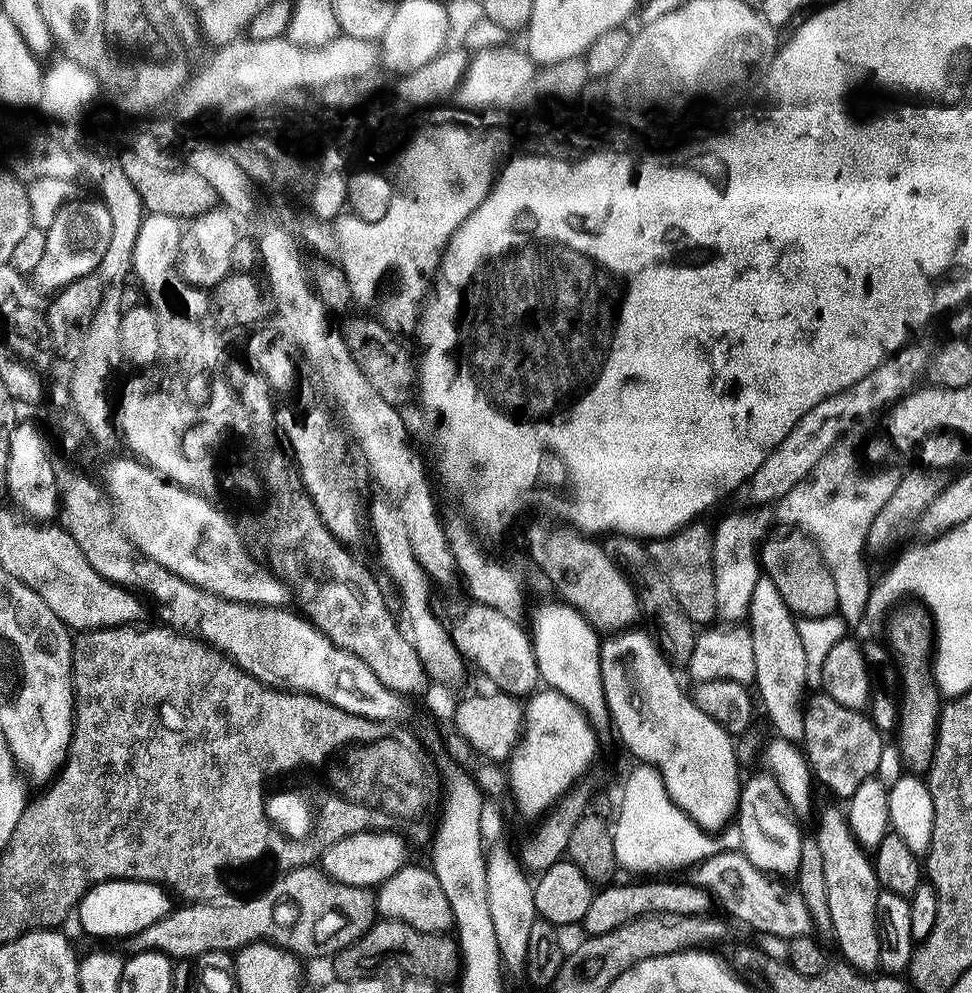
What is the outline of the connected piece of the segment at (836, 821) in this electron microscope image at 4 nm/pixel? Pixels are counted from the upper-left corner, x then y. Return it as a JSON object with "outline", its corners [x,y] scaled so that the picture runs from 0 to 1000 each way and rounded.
{"outline":[[[852,814],[845,824],[840,845],[849,869],[854,922],[858,930],[858,949],[862,951],[865,966],[889,982],[900,982],[906,971],[905,931],[902,928],[903,904],[906,900],[901,874],[873,834],[871,821],[864,815]]]}

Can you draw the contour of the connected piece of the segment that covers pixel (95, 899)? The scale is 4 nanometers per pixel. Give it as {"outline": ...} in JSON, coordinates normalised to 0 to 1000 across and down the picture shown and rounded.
{"outline":[[[118,886],[112,890],[102,890],[100,894],[93,895],[86,901],[80,915],[80,926],[82,922],[82,931],[91,943],[100,943],[103,947],[128,949],[133,943],[140,943],[146,937],[150,937],[150,933],[158,933],[158,928],[171,924],[179,914],[176,905],[178,906],[178,903],[164,890],[143,890],[141,886]]]}

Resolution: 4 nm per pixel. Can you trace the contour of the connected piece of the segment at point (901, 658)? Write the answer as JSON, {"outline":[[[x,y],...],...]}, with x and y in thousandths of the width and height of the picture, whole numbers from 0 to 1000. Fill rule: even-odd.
{"outline":[[[938,612],[935,616],[923,618],[918,633],[914,636],[913,648],[920,658],[920,665],[930,672],[928,675],[928,708],[924,730],[924,752],[930,772],[938,779],[953,779],[961,767],[963,738],[967,736],[969,701],[964,696],[956,677],[957,660],[961,653],[960,626],[956,617]],[[922,656],[922,657],[921,657]],[[953,672],[953,674],[951,674]]]}

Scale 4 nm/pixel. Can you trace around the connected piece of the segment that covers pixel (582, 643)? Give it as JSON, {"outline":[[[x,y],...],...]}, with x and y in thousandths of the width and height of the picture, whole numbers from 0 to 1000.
{"outline":[[[571,607],[560,608],[552,614],[551,633],[546,633],[545,636],[556,684],[567,696],[586,703],[586,707],[591,707],[591,711],[595,711],[599,719],[603,719],[614,738],[621,739],[624,733],[627,736],[631,732],[631,727],[619,687],[618,637],[583,608]]]}

